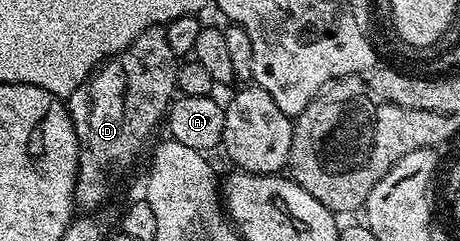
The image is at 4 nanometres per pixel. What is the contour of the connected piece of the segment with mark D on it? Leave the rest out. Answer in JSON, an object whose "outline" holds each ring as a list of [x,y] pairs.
{"outline":[[[154,25],[143,29],[127,49],[106,59],[88,81],[68,95],[69,116],[79,145],[73,201],[82,212],[96,212],[100,203],[108,201],[113,186],[140,157],[153,130],[160,123],[162,126],[169,104],[178,94],[178,66],[179,56],[171,51],[164,26]]]}

